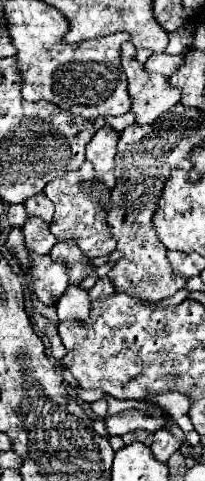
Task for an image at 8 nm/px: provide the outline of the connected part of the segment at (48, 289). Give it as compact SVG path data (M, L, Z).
M30 253L30 257L34 263L34 295L42 303L54 305L70 283L66 267L62 263L54 263L48 255Z

